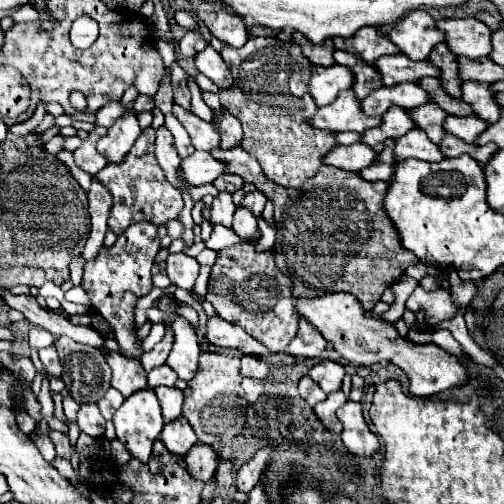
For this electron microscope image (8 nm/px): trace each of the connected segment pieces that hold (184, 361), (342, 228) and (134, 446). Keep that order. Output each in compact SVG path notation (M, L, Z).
M152 307L147 311L147 319L152 324L162 322L165 326L168 326L168 321L172 321L176 341L173 343L166 363L178 375L178 379L190 381L196 375L198 357L202 353L200 347L198 347L196 333L194 333L192 325L182 315L172 313L172 311L162 313L157 307Z
M242 147L224 151L216 149L212 151L212 157L224 163L224 173L236 173L244 177L244 181L256 185L258 191L266 195L274 203L274 221L276 221L276 249L274 259L276 267L282 273L288 273L292 279L292 295L294 297L318 297L328 295L334 291L346 291L360 299L366 313L372 315L372 305L380 301L380 295L386 287L394 285L408 265L416 263L416 257L408 253L406 249L400 249L400 241L396 241L396 229L392 229L392 223L386 219L386 213L382 211L382 199L386 193L388 183L370 183L360 179L358 173L342 171L336 167L320 167L314 177L306 179L302 187L298 189L286 189L280 185L274 185L268 181L258 165L258 161L246 153Z
M150 389L128 397L114 413L116 437L138 461L150 459L152 445L158 439L162 427L164 419L160 413L160 403Z

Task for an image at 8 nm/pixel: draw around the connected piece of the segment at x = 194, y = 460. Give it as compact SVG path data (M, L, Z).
M196 443L186 455L184 461L188 463L188 473L192 479L196 481L212 481L214 473L216 473L216 453L212 451L210 445L204 443Z

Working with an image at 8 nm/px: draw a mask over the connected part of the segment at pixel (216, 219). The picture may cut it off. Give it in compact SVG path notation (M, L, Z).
M222 191L218 197L214 197L210 205L210 223L232 227L234 211L236 211L236 205L232 203L232 195L228 191Z

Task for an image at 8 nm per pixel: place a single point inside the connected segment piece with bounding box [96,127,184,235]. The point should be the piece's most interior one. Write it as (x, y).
(140, 192)

